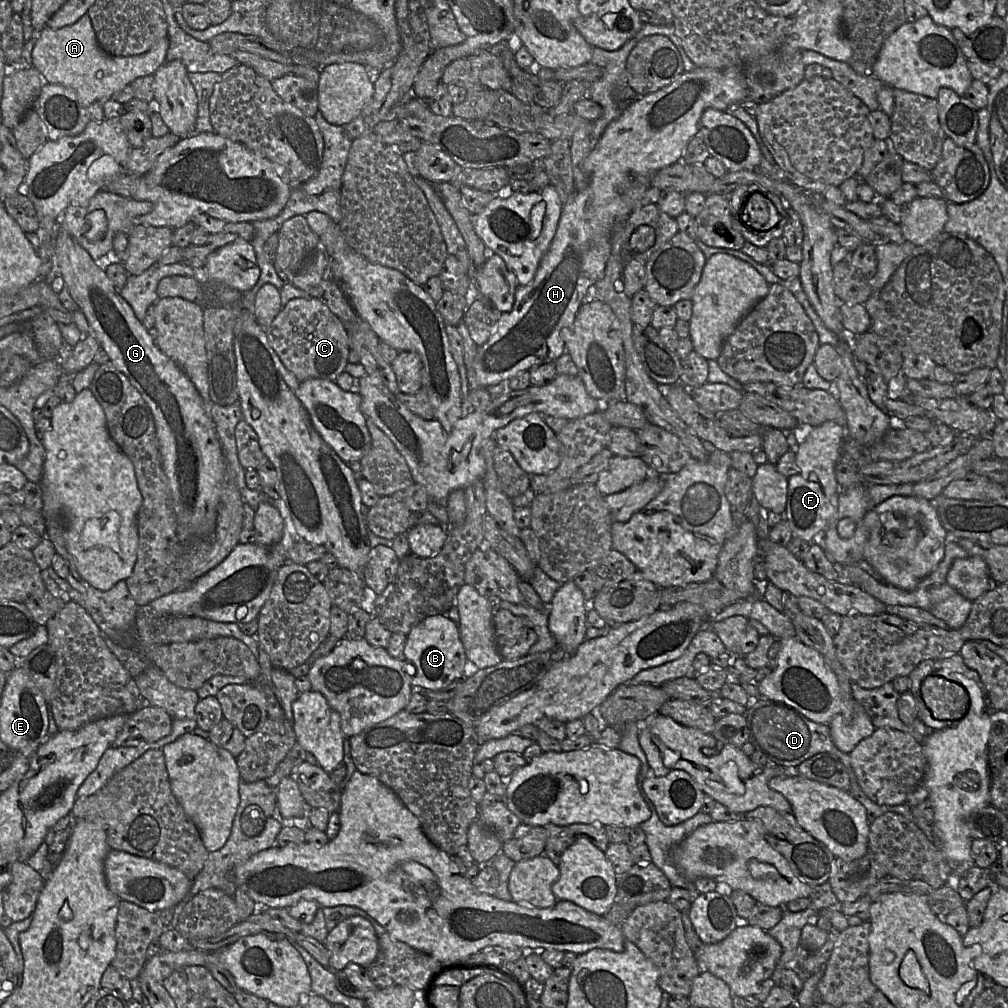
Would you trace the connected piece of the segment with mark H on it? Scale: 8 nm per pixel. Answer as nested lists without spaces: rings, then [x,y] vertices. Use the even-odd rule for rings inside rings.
[[[739,67],[721,70],[697,68],[691,72],[685,71],[673,83],[654,93],[636,97],[606,127],[583,162],[588,184],[584,189],[572,193],[563,205],[556,234],[533,280],[527,285],[518,286],[512,310],[501,314],[492,335],[478,346],[473,366],[467,369],[471,389],[507,381],[521,371],[555,362],[565,352],[561,330],[573,324],[580,307],[590,299],[596,282],[603,277],[611,253],[613,231],[637,208],[643,206],[642,199],[650,187],[651,176],[662,168],[682,161],[689,140],[699,132],[700,119],[707,108],[726,111],[732,104],[749,100],[747,94],[746,79]]]

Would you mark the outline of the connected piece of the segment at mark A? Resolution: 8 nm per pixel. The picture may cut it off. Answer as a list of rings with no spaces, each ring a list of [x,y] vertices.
[[[86,13],[76,23],[59,29],[44,27],[40,38],[32,50],[32,67],[39,71],[44,81],[49,84],[62,85],[75,90],[80,104],[87,107],[94,102],[102,102],[124,89],[139,77],[154,75],[157,69],[166,62],[169,39],[164,37],[149,51],[127,57],[112,56],[104,52],[97,42],[97,38],[89,15]]]

